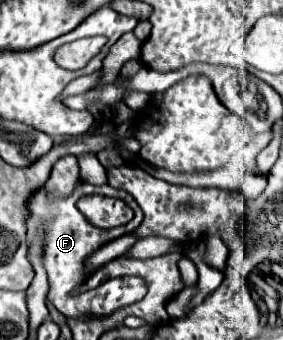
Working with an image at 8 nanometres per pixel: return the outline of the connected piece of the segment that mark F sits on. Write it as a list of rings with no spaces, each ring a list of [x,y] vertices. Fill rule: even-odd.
[[[78,181],[74,191],[68,195],[68,197],[62,197],[62,199],[54,199],[48,195],[46,187],[40,187],[36,189],[30,197],[28,197],[28,219],[26,219],[26,241],[28,241],[28,247],[38,239],[38,237],[44,237],[44,247],[42,247],[42,265],[48,273],[48,281],[50,281],[50,293],[48,293],[48,299],[56,305],[56,308],[67,318],[80,319],[82,317],[90,317],[90,315],[98,315],[106,317],[106,315],[112,315],[114,311],[126,307],[126,305],[132,305],[136,301],[140,301],[146,291],[148,291],[148,285],[144,279],[140,277],[120,277],[120,279],[110,279],[102,285],[98,285],[96,289],[88,289],[88,291],[80,291],[76,293],[76,289],[82,285],[82,281],[86,279],[86,261],[92,253],[96,253],[98,249],[102,249],[106,243],[134,231],[144,215],[142,215],[142,209],[138,207],[138,203],[134,201],[134,197],[126,191],[120,191],[120,189],[114,189],[110,185],[90,185],[86,181]],[[99,194],[106,197],[124,199],[132,209],[134,209],[134,219],[118,229],[110,229],[110,231],[102,231],[102,229],[94,229],[84,217],[82,213],[76,209],[76,201],[78,197],[82,195]]]

